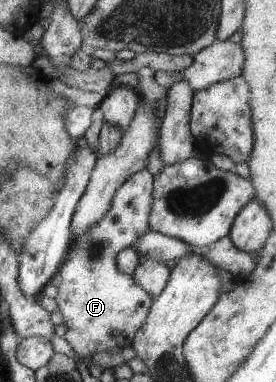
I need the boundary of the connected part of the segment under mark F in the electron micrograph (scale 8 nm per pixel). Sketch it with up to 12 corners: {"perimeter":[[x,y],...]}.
{"perimeter":[[135,171],[71,236],[55,302],[83,359],[131,346],[153,297],[115,266],[141,238],[152,174]]}

